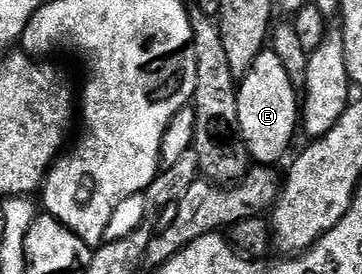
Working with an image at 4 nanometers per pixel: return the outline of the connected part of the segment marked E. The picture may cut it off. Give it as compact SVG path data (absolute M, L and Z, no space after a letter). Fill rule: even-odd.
M265 48L238 86L238 124L249 159L256 164L276 164L287 152L296 130L298 134L301 118L302 102L290 76L286 76L286 68L282 68L282 60Z

